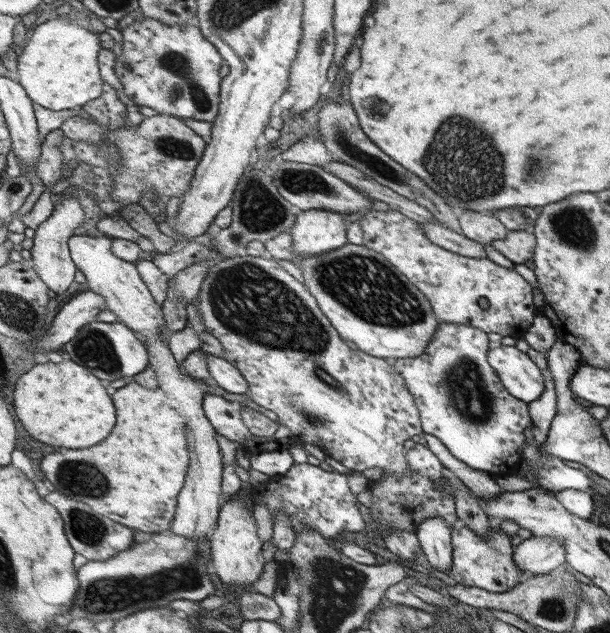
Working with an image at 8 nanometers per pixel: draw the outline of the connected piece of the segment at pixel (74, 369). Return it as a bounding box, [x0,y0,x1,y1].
[17,360,119,449]

